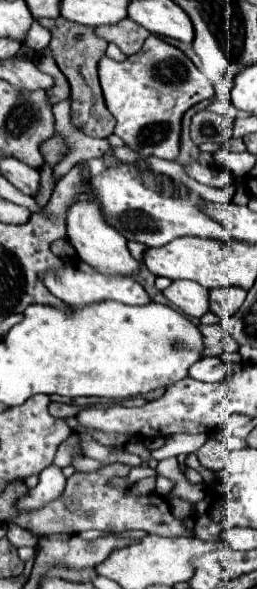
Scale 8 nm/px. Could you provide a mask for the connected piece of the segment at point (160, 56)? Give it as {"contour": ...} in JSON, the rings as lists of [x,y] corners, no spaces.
{"contour":[[[154,34],[146,38],[140,52],[128,56],[124,62],[114,62],[104,56],[98,64],[98,74],[106,106],[116,118],[114,134],[118,134],[126,146],[142,156],[176,160],[180,120],[184,112],[214,96],[210,80],[192,64],[192,60]]]}

